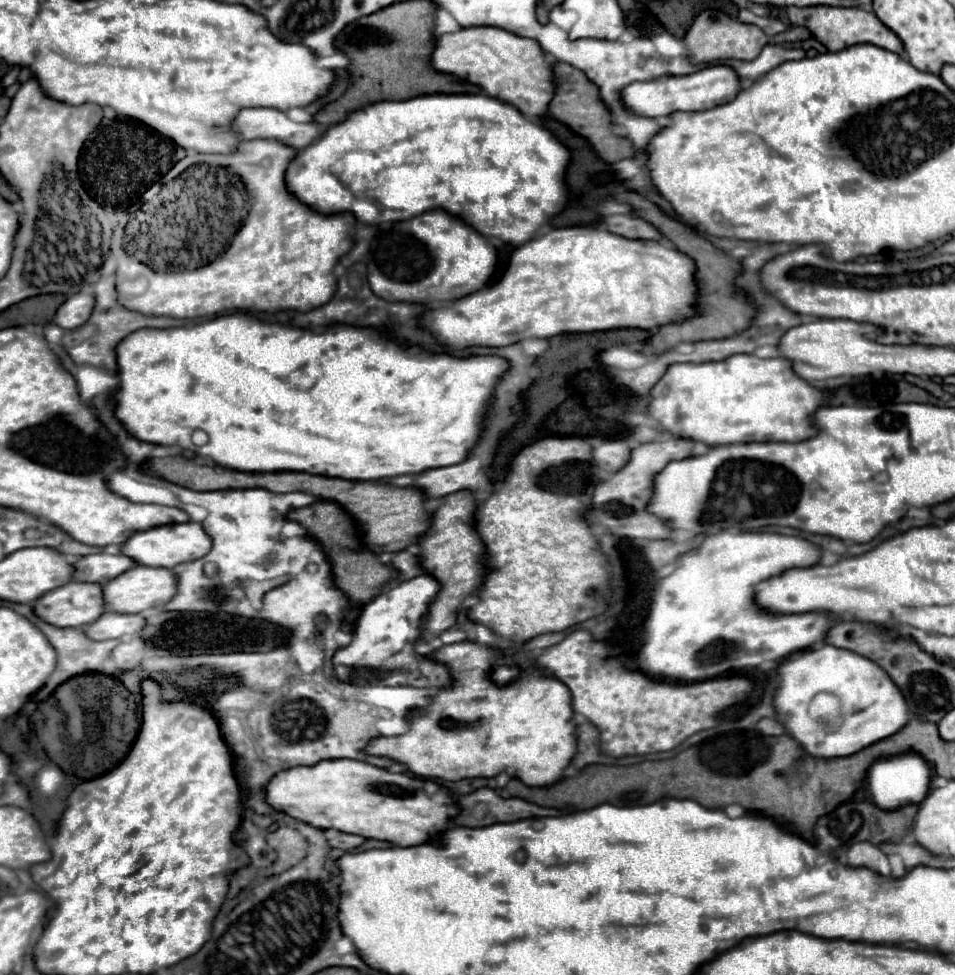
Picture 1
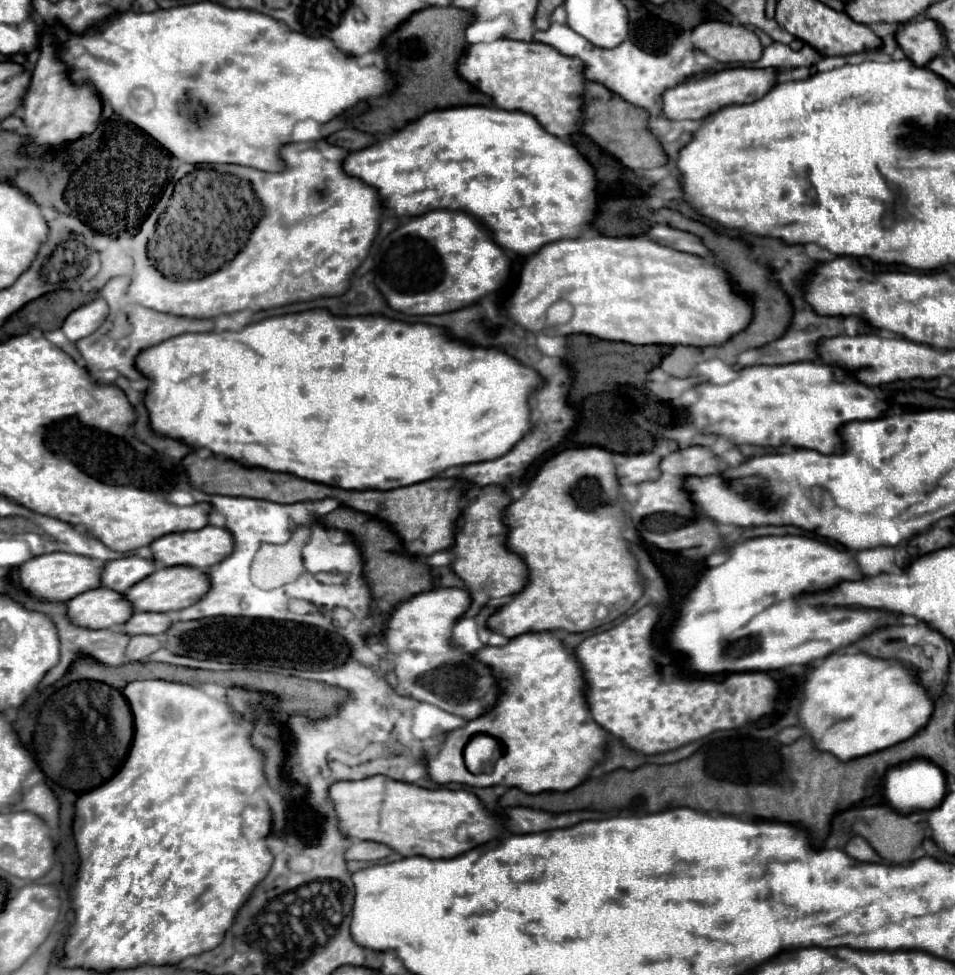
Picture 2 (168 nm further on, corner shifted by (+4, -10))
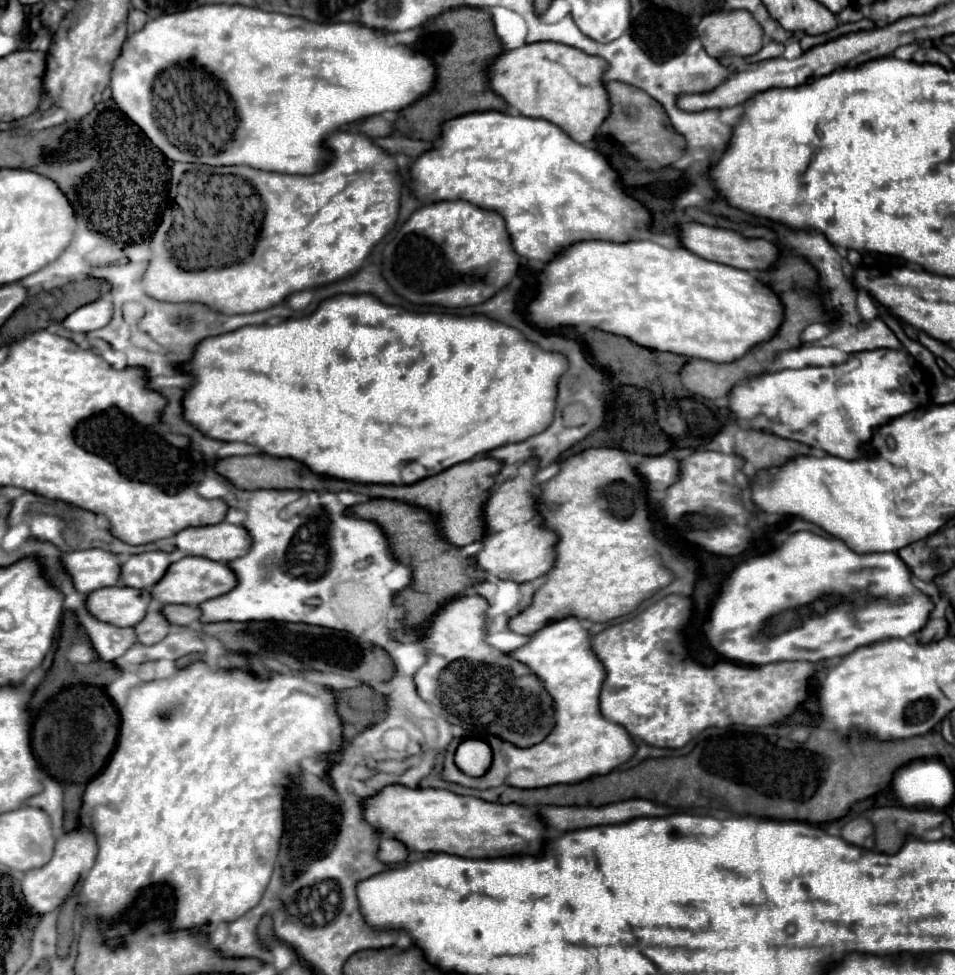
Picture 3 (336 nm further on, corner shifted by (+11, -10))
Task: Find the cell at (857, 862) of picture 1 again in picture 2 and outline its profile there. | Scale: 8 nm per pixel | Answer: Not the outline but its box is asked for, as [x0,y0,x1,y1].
[845,836,881,862]

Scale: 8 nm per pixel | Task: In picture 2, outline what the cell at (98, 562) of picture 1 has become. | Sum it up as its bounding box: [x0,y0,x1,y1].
[101,556,157,592]

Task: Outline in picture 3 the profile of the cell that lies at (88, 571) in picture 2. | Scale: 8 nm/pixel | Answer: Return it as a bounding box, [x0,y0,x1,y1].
[60,548,120,594]

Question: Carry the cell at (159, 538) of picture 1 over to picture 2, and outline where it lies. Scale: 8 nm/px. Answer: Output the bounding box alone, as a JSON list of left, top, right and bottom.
[151,526,233,568]

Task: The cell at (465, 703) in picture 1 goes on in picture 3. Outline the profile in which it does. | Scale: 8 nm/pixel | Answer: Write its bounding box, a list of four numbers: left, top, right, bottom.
[440,618,636,788]

